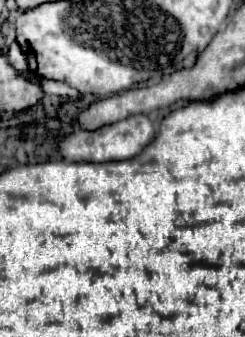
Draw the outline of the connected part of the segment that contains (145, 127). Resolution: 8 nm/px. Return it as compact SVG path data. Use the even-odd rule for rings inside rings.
M136 114L136 116L128 116L122 122L116 124L106 124L98 130L76 130L72 134L68 134L66 138L60 140L60 154L64 160L68 162L108 162L108 160L128 160L134 158L136 154L142 152L142 148L146 144L150 144L154 138L154 126L148 120L148 116L144 114Z

